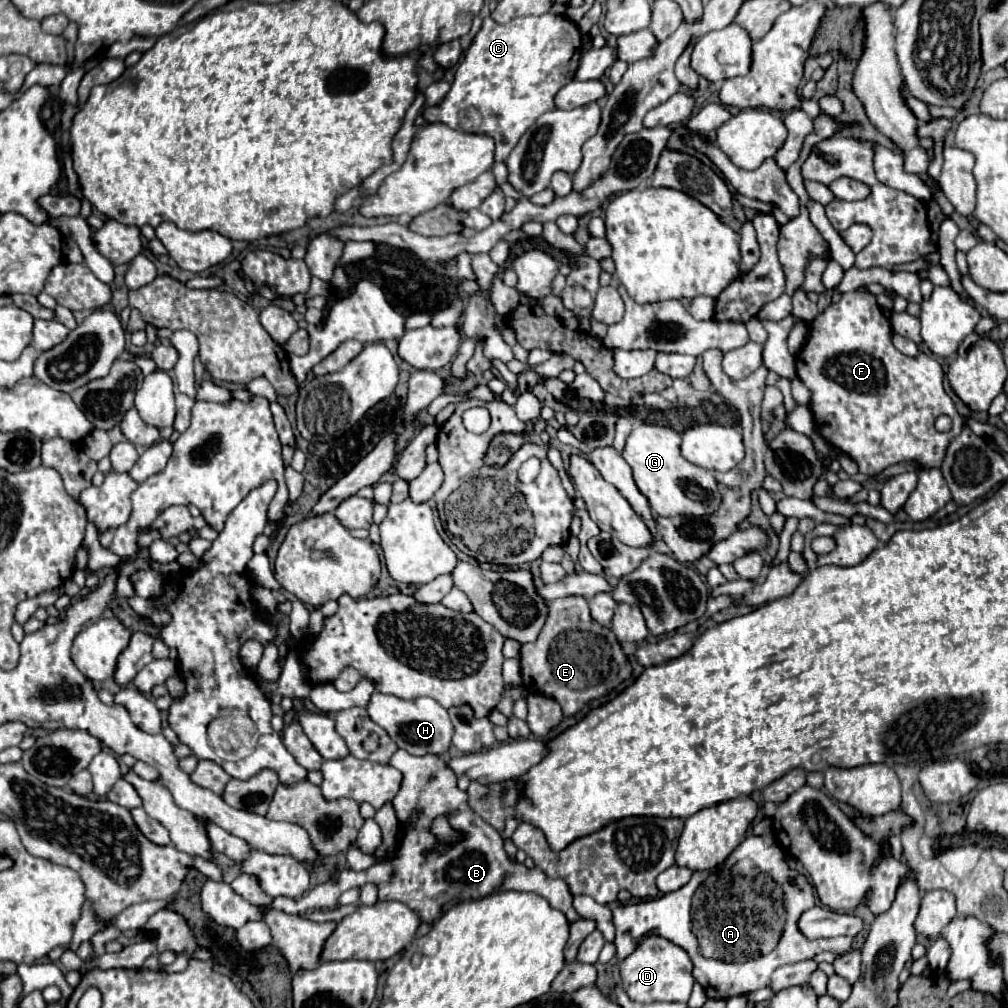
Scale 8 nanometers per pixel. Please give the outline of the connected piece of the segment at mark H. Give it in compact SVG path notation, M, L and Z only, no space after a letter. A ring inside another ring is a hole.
M374 693L368 703L368 715L374 723L384 727L388 735L396 741L396 745L412 755L426 755L426 753L446 753L452 745L454 727L448 717L448 711L430 697L416 697L416 699L400 699L396 695Z

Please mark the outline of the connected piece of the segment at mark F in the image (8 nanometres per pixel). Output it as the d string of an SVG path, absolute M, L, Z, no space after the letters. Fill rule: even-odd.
M858 287L852 293L844 293L840 301L832 303L824 313L820 313L810 325L810 337L804 349L796 355L798 377L812 391L812 415L814 429L832 447L848 453L860 467L860 473L874 477L886 467L902 461L918 461L924 467L940 467L948 451L950 441L960 435L964 421L954 409L952 399L942 387L942 367L930 353L918 353L916 357L902 355L892 343L892 325L866 287ZM938 415L948 415L952 419L952 429L940 433L934 427Z

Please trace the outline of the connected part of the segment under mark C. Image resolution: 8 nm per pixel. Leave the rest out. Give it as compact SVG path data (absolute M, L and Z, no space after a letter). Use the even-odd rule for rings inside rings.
M544 13L540 17L516 17L506 25L500 25L486 17L482 21L480 31L474 35L470 47L464 53L464 61L458 65L454 83L440 105L426 107L424 119L428 123L444 123L450 129L488 135L494 139L494 157L496 161L506 161L512 147L518 143L520 135L546 111L556 109L554 97L556 93L576 75L578 61L582 55L582 39L576 25L564 17L556 17Z

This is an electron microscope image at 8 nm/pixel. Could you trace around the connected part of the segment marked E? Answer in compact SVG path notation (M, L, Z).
M564 597L548 603L548 619L536 643L522 645L522 681L528 693L554 697L566 717L574 717L590 701L606 697L632 677L632 667L616 635L590 617L584 597Z

